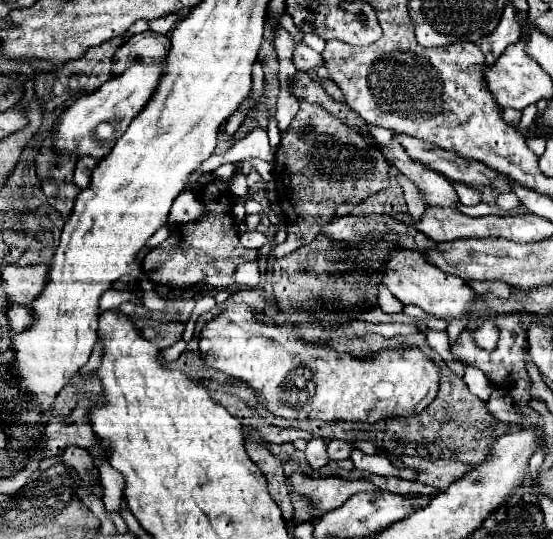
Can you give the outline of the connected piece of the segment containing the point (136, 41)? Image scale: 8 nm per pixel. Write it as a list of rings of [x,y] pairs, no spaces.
[[[137,33],[133,35],[129,41],[123,43],[123,47],[119,47],[119,53],[115,53],[115,75],[121,73],[121,69],[125,71],[129,67],[129,63],[133,63],[133,59],[163,59],[165,57],[165,47],[169,49],[169,39],[161,33]]]

